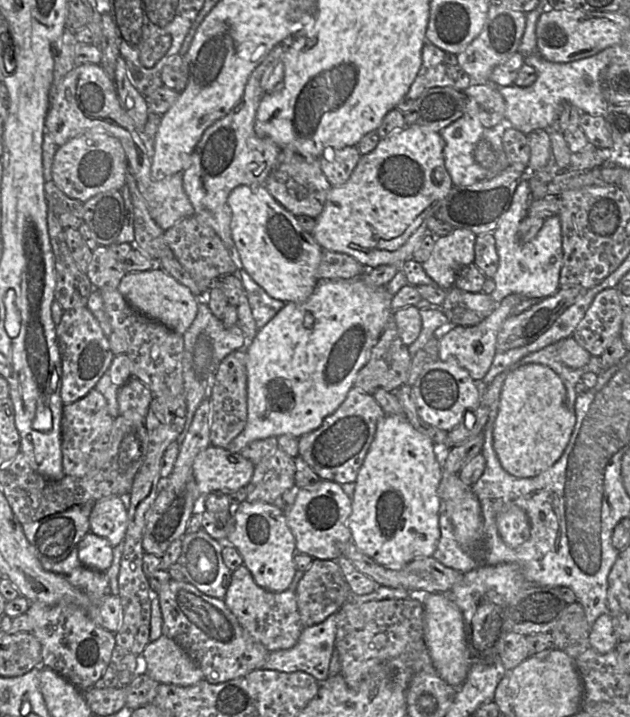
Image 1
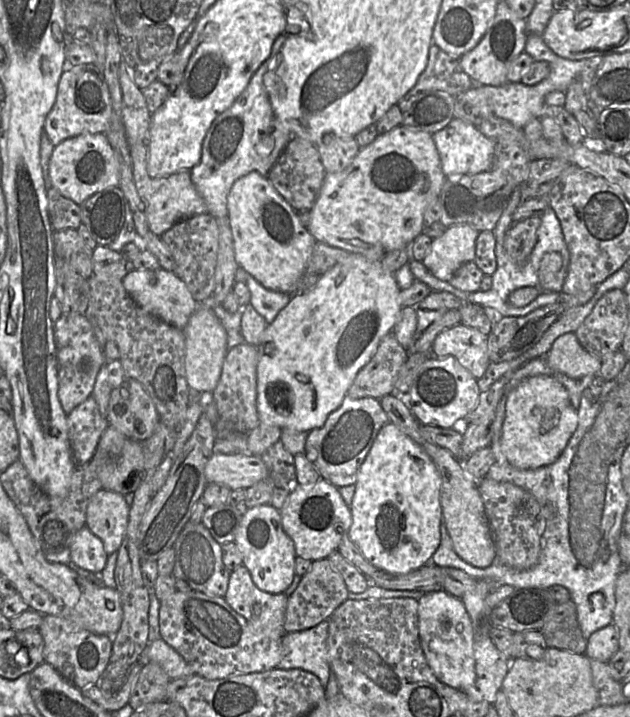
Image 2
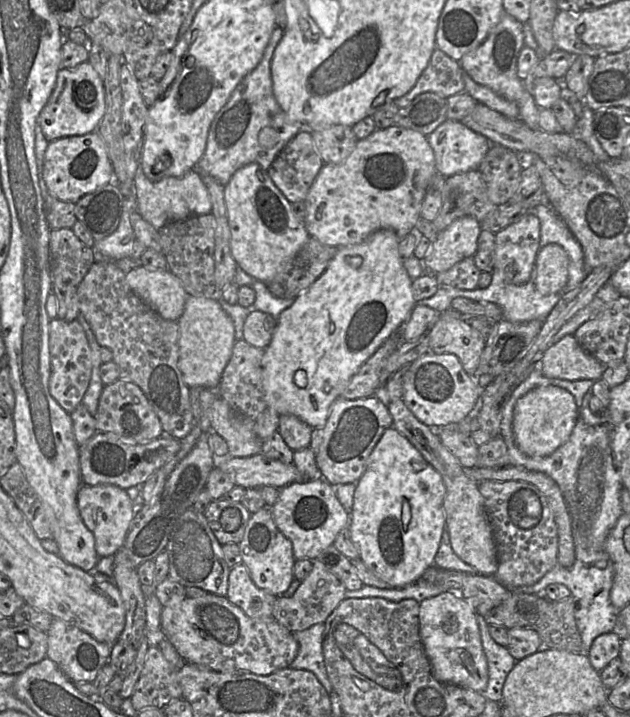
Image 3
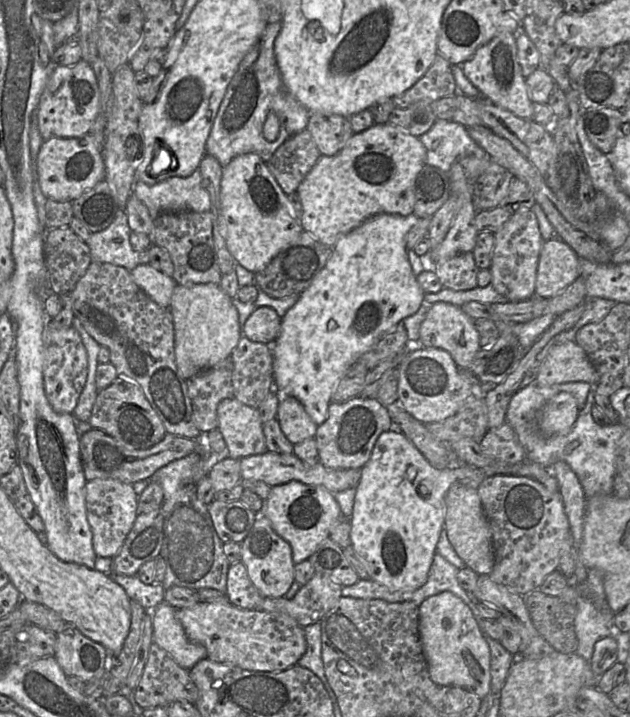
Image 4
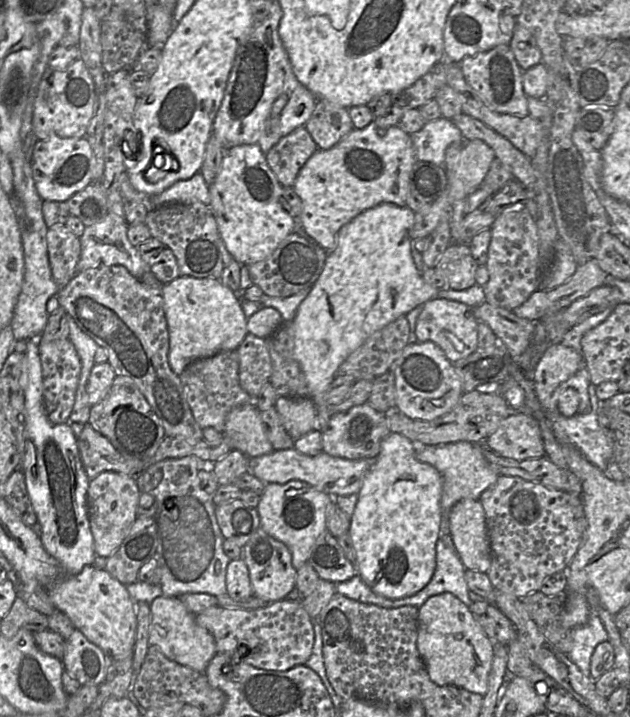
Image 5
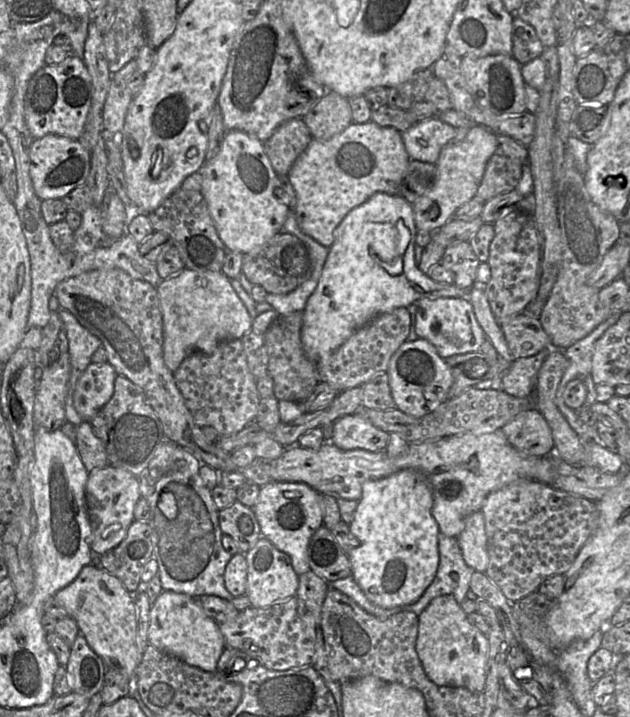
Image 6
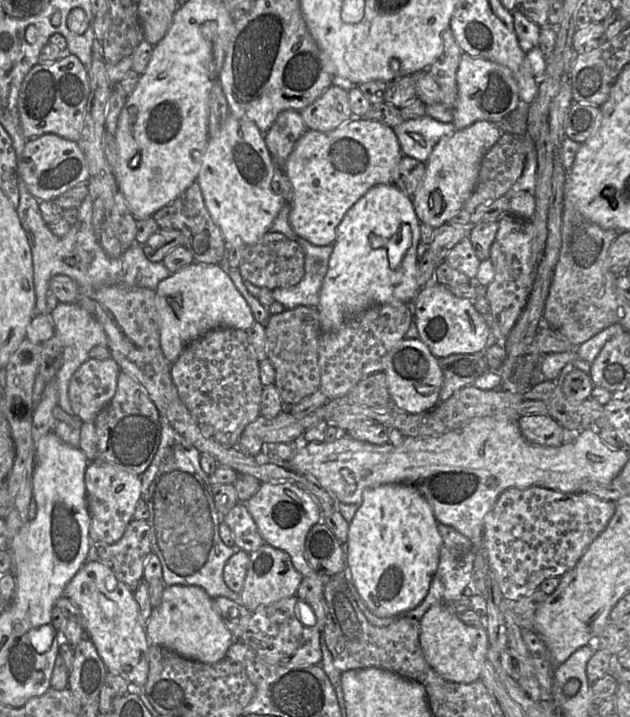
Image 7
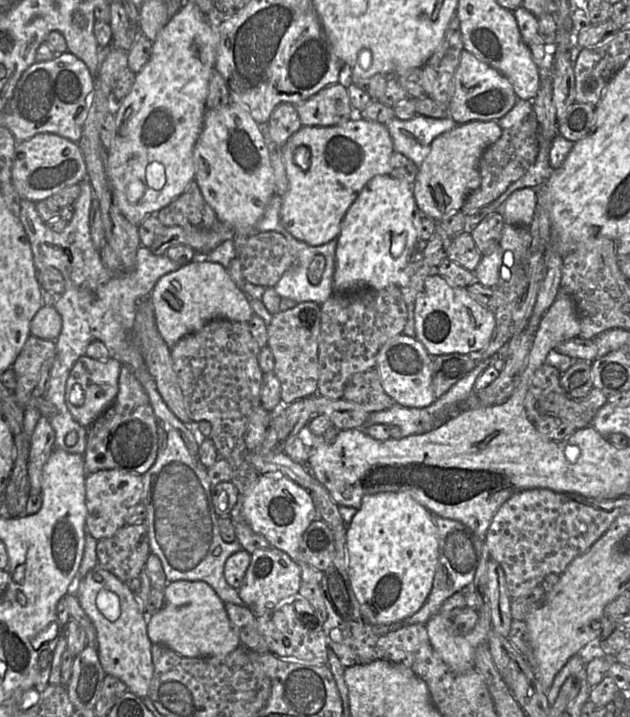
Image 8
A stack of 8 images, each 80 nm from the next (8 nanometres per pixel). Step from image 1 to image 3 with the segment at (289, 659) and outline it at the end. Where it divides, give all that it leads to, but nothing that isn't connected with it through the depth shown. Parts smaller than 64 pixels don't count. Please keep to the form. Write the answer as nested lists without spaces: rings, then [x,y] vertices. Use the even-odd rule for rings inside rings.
[[[318,623],[306,630],[292,632],[299,649],[289,667],[311,671],[330,695],[333,688],[326,672],[322,648],[324,630],[325,624]]]

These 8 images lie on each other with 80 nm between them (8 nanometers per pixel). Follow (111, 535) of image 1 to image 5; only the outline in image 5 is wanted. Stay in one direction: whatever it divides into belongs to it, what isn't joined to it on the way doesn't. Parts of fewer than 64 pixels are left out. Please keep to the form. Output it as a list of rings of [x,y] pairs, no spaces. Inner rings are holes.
[[[103,471],[90,479],[87,491],[87,509],[93,547],[98,556],[108,558],[121,545],[137,518],[141,492],[136,477],[115,471]]]

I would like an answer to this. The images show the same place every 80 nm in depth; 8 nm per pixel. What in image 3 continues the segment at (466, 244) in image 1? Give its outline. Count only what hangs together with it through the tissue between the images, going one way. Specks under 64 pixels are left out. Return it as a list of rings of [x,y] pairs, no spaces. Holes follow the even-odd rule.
[[[458,218],[438,233],[421,261],[434,274],[447,271],[464,258],[474,256],[480,232],[479,222],[475,218]]]

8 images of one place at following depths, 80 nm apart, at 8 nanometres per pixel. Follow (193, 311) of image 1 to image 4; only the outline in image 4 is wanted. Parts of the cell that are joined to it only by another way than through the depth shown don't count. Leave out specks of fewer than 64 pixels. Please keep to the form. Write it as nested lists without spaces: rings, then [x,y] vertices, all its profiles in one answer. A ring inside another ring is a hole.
[[[139,264],[130,271],[134,282],[157,304],[170,308],[171,297],[177,286],[169,277],[149,264]]]

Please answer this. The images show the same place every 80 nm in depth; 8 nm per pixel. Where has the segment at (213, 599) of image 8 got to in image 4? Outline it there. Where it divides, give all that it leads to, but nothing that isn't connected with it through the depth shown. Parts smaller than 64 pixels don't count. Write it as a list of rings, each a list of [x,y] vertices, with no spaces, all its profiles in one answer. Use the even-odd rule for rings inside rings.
[[[162,602],[152,610],[153,642],[180,666],[190,670],[207,656],[204,646],[188,639],[177,617],[177,609]]]

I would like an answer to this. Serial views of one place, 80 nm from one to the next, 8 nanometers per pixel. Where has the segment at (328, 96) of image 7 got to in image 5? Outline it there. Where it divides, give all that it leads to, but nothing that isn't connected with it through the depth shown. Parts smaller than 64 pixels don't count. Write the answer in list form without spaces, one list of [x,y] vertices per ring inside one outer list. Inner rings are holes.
[[[319,99],[305,125],[318,149],[337,145],[354,128],[348,108]]]

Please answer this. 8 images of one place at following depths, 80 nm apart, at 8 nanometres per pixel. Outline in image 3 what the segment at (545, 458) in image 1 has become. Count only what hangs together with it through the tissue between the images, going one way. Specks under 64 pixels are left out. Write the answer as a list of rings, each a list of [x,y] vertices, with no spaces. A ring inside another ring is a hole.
[[[554,385],[539,386],[519,398],[514,406],[512,429],[519,450],[528,456],[548,456],[564,444],[578,419],[574,396]]]

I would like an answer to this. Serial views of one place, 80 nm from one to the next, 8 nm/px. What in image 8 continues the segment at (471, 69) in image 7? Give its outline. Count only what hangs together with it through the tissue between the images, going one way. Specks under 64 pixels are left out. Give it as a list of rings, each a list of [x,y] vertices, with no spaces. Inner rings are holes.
[[[463,50],[454,74],[449,116],[458,124],[474,120],[498,120],[509,112],[518,100],[510,80],[497,69]]]

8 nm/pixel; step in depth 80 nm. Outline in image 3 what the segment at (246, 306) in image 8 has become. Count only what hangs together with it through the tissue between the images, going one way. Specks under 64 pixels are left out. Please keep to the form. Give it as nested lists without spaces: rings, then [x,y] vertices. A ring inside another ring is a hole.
[[[189,295],[184,312],[177,321],[179,326],[179,368],[189,388],[218,389],[222,372],[231,358],[235,340],[232,319],[214,298]]]

